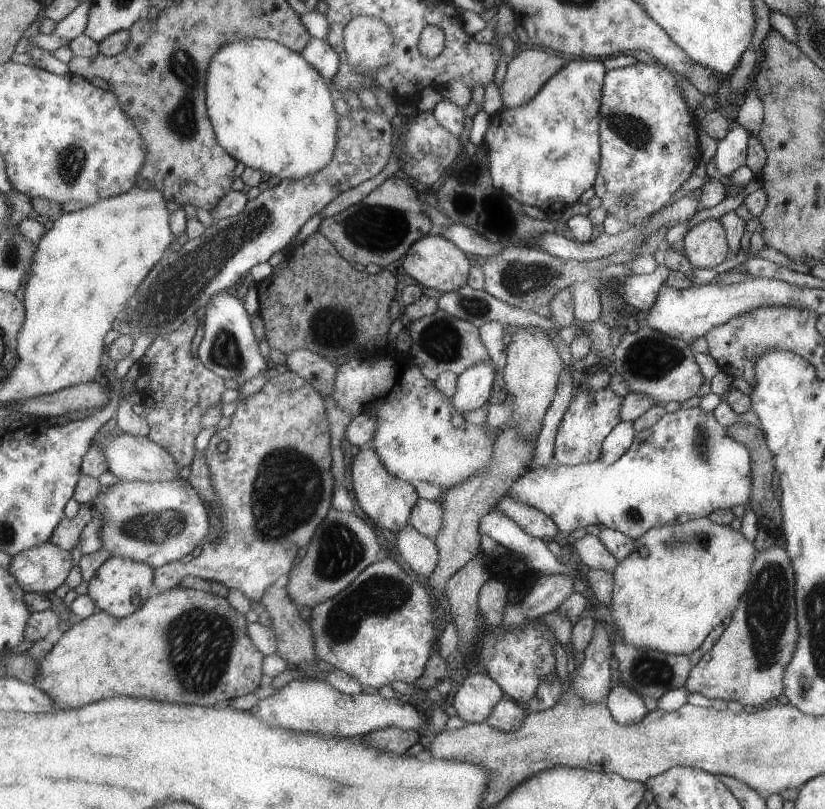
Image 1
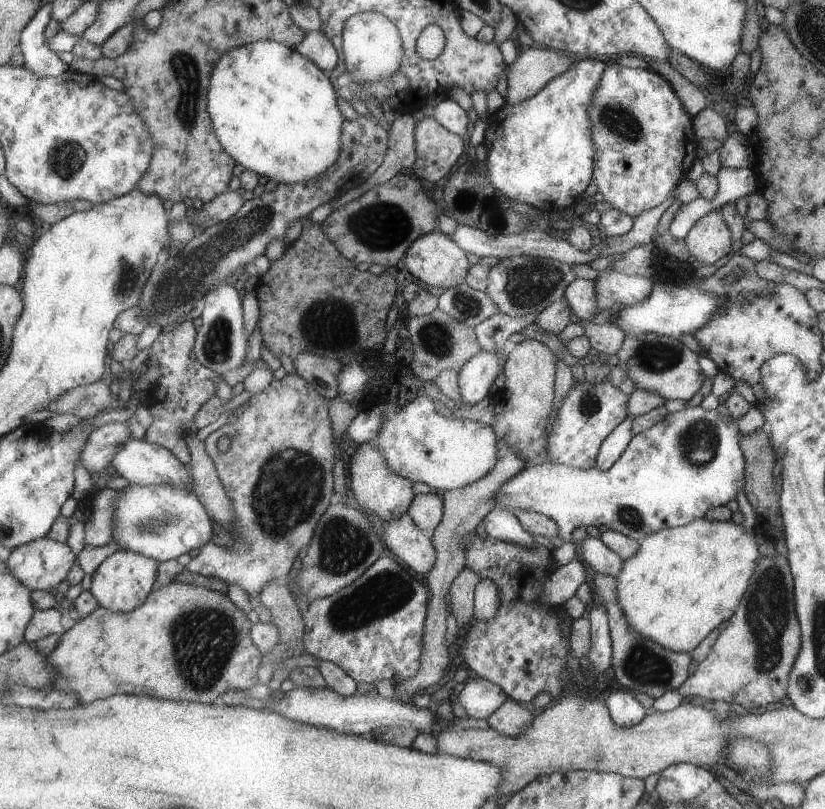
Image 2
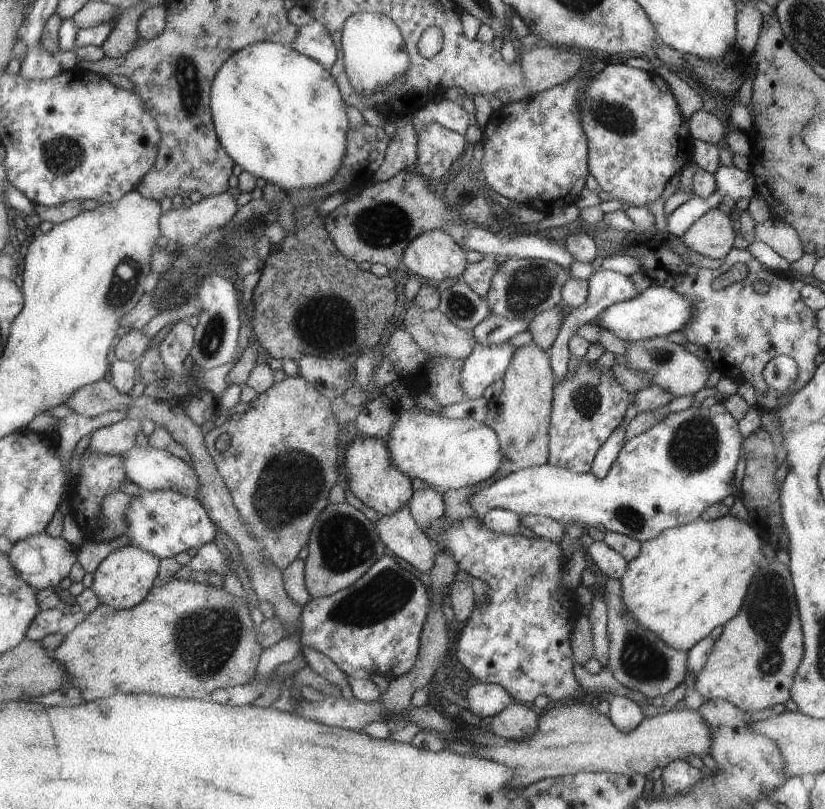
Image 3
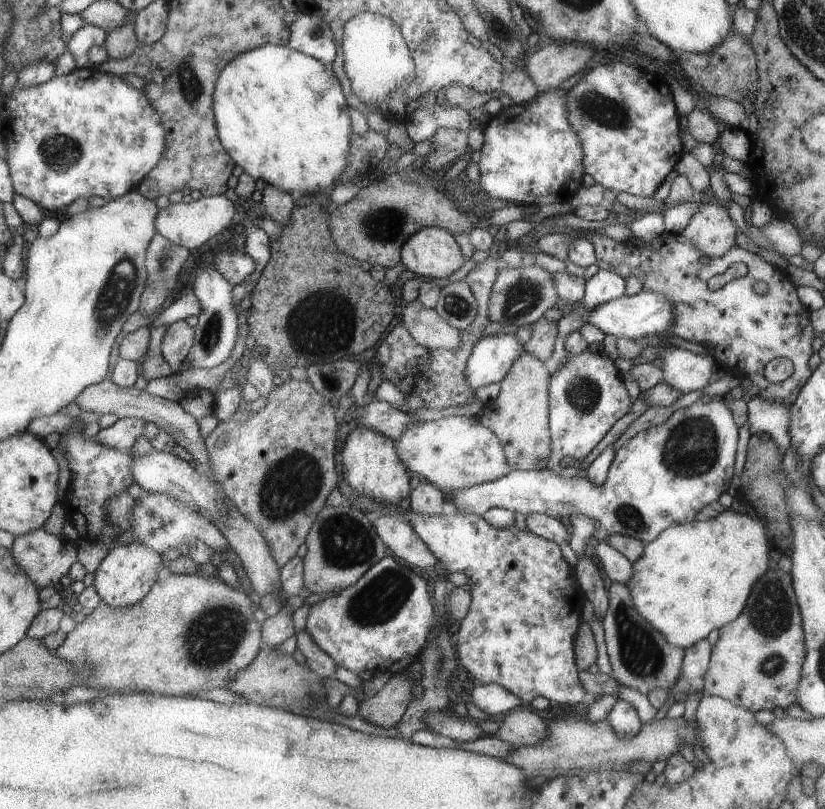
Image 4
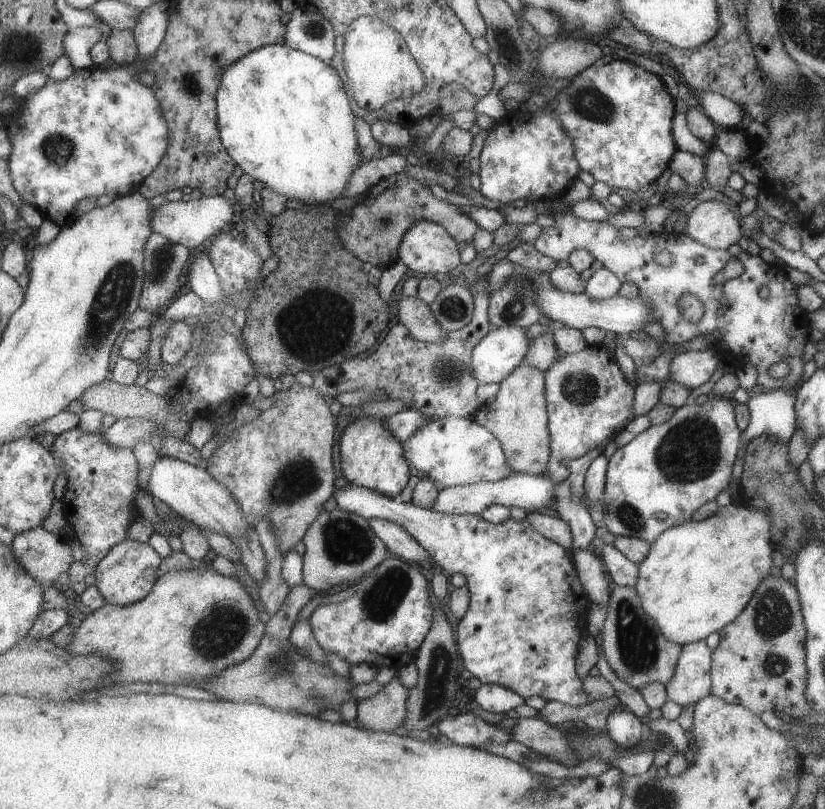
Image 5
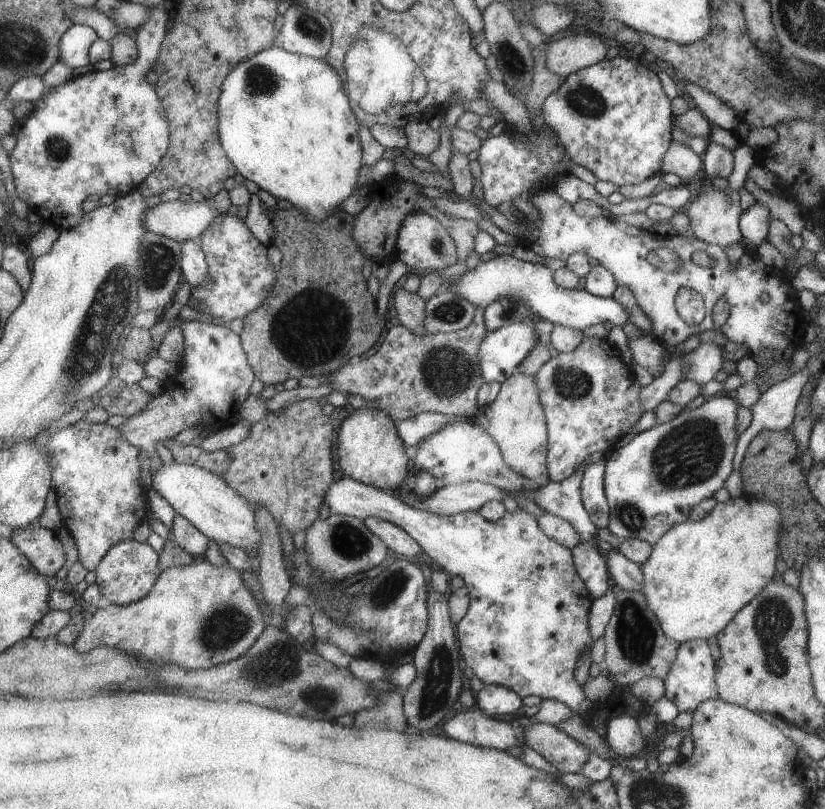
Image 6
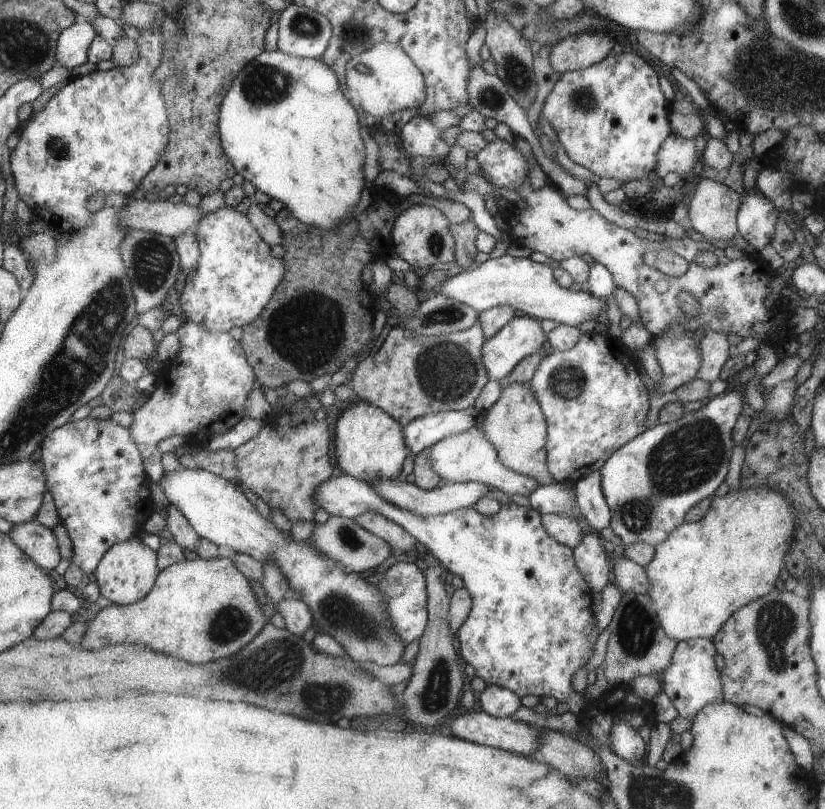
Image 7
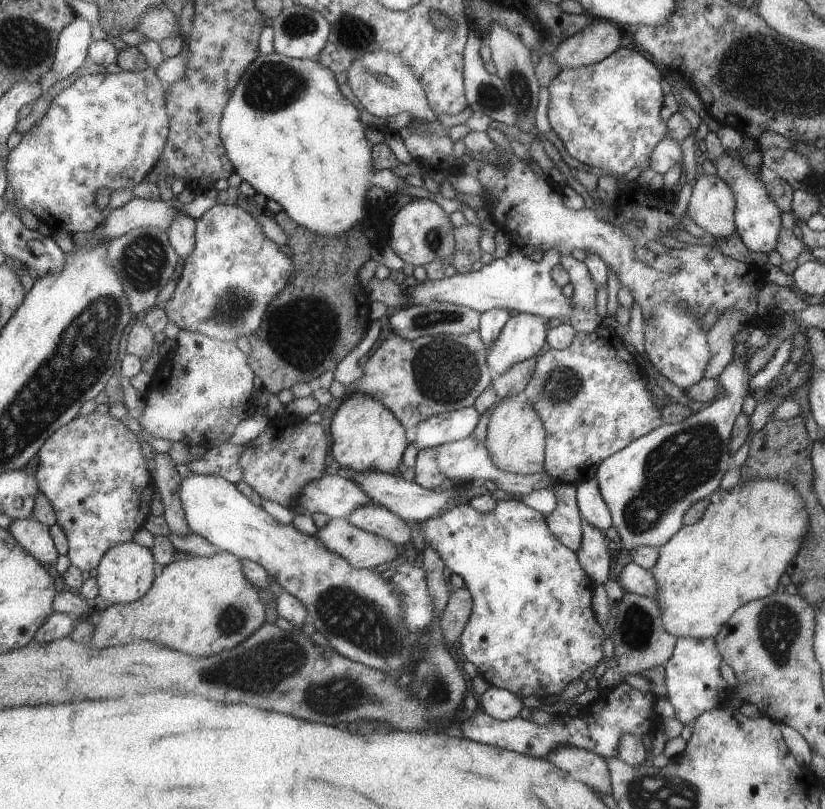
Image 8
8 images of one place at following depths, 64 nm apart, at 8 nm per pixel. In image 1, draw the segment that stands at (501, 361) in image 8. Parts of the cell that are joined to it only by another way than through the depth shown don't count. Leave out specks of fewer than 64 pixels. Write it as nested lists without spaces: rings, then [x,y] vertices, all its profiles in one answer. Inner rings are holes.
[[[490,360],[475,362],[456,375],[456,391],[449,398],[456,412],[465,414],[479,408],[488,400],[495,378],[495,368]]]

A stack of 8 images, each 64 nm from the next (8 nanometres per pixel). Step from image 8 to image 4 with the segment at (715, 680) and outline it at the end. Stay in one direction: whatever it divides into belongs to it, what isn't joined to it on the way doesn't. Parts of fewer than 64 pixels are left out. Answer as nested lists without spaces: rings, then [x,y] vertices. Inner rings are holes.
[[[706,639],[699,643],[685,647],[683,660],[681,660],[681,670],[675,680],[675,684],[667,691],[675,702],[683,702],[689,690],[700,691],[703,686],[703,676],[709,664],[712,646]]]

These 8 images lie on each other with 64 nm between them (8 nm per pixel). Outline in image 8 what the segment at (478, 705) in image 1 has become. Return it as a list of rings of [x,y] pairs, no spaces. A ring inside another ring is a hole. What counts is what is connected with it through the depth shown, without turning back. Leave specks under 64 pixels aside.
[[[489,685],[489,688],[480,695],[481,710],[484,714],[499,721],[518,717],[521,711],[522,700],[507,690]]]

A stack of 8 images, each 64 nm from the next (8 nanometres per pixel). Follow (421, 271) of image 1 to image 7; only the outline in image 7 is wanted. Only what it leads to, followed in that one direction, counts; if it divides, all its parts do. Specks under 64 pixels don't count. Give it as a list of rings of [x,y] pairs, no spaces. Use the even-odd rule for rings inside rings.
[[[412,205],[395,220],[392,231],[393,252],[415,269],[434,267],[453,261],[453,238],[447,230],[447,220],[431,206]]]

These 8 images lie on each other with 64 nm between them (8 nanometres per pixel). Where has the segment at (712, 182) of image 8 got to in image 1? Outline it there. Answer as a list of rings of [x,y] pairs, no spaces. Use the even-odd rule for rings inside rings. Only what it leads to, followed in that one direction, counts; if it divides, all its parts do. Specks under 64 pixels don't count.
[[[707,218],[692,226],[681,242],[685,257],[695,268],[711,268],[723,262],[727,254],[725,232],[715,218]]]

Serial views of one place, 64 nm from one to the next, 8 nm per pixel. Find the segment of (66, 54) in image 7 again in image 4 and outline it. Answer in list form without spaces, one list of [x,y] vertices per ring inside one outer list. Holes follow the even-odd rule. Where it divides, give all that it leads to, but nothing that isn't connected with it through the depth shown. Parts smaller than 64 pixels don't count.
[[[85,25],[67,42],[68,52],[74,59],[75,68],[92,68],[94,65],[87,52],[95,45],[103,45],[108,37],[108,30],[95,25]]]

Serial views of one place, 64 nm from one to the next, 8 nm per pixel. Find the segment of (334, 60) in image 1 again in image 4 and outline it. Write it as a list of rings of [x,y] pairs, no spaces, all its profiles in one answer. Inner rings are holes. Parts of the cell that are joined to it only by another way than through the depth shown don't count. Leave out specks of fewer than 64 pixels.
[[[297,11],[289,28],[287,48],[305,53],[328,66],[336,59],[332,30],[318,13],[306,15]]]

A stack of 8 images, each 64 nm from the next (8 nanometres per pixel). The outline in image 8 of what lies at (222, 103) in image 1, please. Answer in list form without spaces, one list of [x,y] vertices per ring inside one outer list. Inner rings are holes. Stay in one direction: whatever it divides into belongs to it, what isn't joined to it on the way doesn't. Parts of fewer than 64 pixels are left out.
[[[275,52],[258,55],[257,59],[254,59],[248,65],[248,68],[243,72],[240,80],[233,88],[221,116],[220,140],[223,142],[227,159],[233,164],[233,168],[236,169],[236,174],[239,175],[241,181],[249,183],[256,192],[281,205],[288,218],[291,218],[296,224],[310,229],[312,232],[326,235],[327,237],[337,237],[344,234],[355,226],[355,222],[365,218],[365,194],[367,194],[369,186],[379,186],[379,188],[391,194],[400,191],[406,184],[404,178],[395,176],[390,169],[385,170],[386,176],[377,176],[377,184],[371,184],[371,176],[373,176],[371,154],[369,154],[369,148],[367,148],[367,140],[363,136],[363,126],[361,126],[360,114],[357,114],[357,106],[351,106],[349,99],[343,98],[343,94],[340,92],[336,78],[331,70],[319,64],[315,59],[291,59]]]

